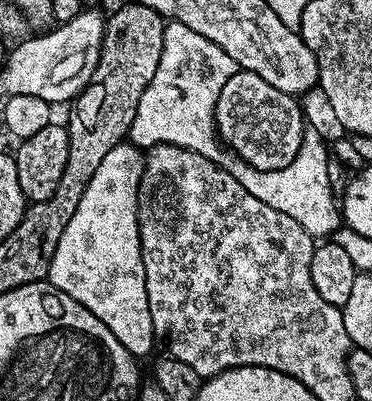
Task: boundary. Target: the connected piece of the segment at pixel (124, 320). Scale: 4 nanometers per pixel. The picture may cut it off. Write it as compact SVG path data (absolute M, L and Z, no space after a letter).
M167 22L160 65L156 77L148 81L140 105L136 105L129 141L117 143L96 168L50 262L49 283L100 317L100 321L112 329L116 341L135 357L148 354L156 347L156 340L152 313L148 309L138 224L138 186L142 180L144 155L130 144L131 141L141 149L167 143L208 157L217 167L236 177L252 197L264 201L264 205L272 205L272 209L280 209L280 213L292 217L292 221L312 237L330 237L339 230L340 203L332 185L328 185L324 163L294 163L275 171L257 171L239 155L224 149L214 124L214 114L216 101L220 101L220 89L228 85L228 77L232 77L235 70L232 57L228 57L220 45L212 45L208 37L200 37L200 33L188 29L188 25Z

